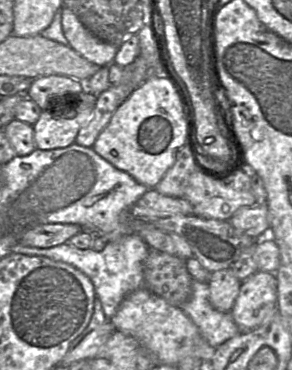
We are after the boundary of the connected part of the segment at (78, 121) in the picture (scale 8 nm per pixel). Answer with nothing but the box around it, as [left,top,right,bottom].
[33,91,97,149]

